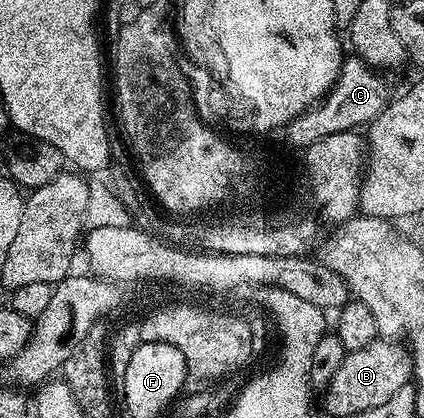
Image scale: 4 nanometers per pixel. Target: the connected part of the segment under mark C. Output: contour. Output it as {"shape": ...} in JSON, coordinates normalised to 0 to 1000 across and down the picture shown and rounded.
{"shape":[[[840,134],[816,136],[804,151],[792,199],[764,239],[738,251],[715,275],[698,278],[677,301],[679,344],[703,359],[717,359],[774,321],[821,316],[877,294],[922,234],[917,211],[896,182],[901,179],[892,170]]]}

